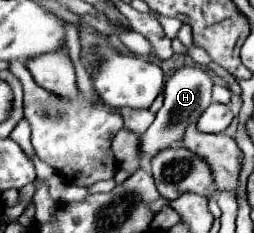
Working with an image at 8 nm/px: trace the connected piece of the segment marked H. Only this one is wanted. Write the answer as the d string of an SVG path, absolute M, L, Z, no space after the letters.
M182 66L166 80L164 106L158 110L152 126L144 132L144 136L140 136L140 150L146 160L150 160L160 150L178 146L178 142L182 142L186 126L196 122L200 118L200 114L212 104L212 86L214 84L212 84L208 72L202 70L200 66Z

